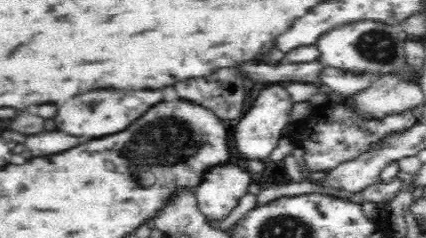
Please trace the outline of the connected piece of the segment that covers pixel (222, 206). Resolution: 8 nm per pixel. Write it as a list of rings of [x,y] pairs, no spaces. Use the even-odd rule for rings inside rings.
[[[231,161],[211,165],[204,172],[199,186],[194,188],[199,210],[206,220],[224,220],[231,213],[231,210],[237,206],[239,199],[248,193],[251,182],[249,172],[245,172],[243,166],[233,164]]]

